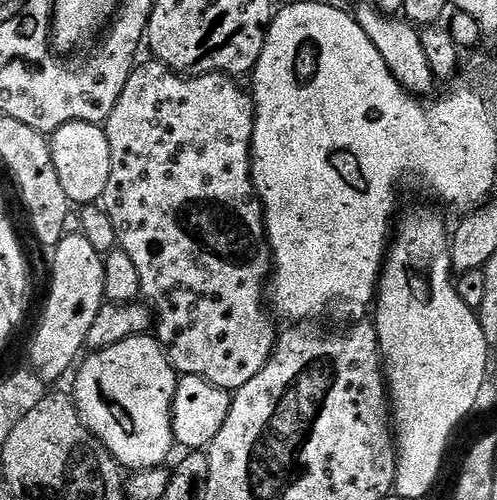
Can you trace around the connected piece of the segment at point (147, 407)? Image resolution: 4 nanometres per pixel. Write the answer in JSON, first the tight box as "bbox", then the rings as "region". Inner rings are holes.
{"bbox":[73,335,179,471],"region":[[[151,335],[126,337],[121,343],[113,343],[113,347],[88,352],[82,358],[78,369],[79,374],[75,377],[73,390],[77,411],[85,427],[89,427],[91,434],[114,455],[120,466],[127,471],[166,466],[169,461],[167,456],[170,455],[171,449],[176,448],[171,426],[171,408],[179,377],[158,340]]]}

